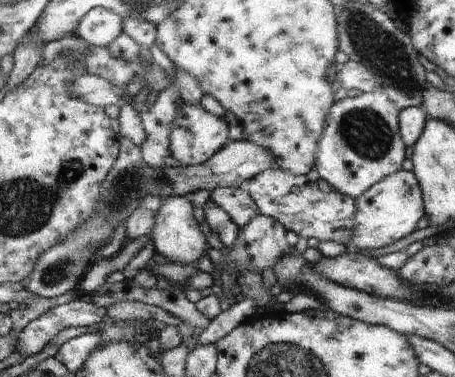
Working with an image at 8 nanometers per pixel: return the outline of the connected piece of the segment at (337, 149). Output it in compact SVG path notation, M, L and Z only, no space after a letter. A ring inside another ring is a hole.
M382 92L352 94L331 107L327 127L319 139L315 169L333 190L359 198L384 176L403 169L405 145L398 133L399 109Z

